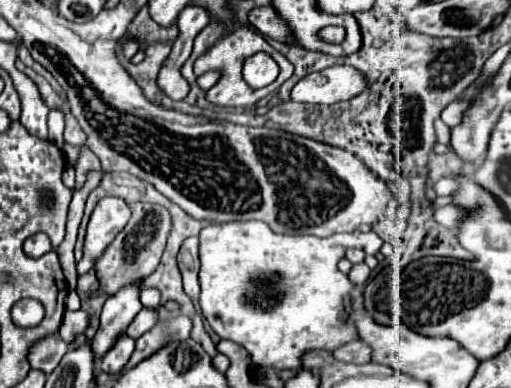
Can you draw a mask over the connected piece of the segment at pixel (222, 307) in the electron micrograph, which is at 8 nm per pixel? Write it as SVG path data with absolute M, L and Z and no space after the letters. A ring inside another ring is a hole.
M243 220L209 224L199 234L199 304L209 326L223 340L235 340L241 344L253 364L273 368L301 368L301 356L307 350L335 350L349 340L357 338L355 326L347 326L341 320L341 310L353 300L351 282L347 274L339 274L337 262L343 258L345 248L361 248L365 254L377 254L383 240L371 230L367 234L355 230L349 234L333 234L327 238L319 236L285 236L275 234L265 222Z

